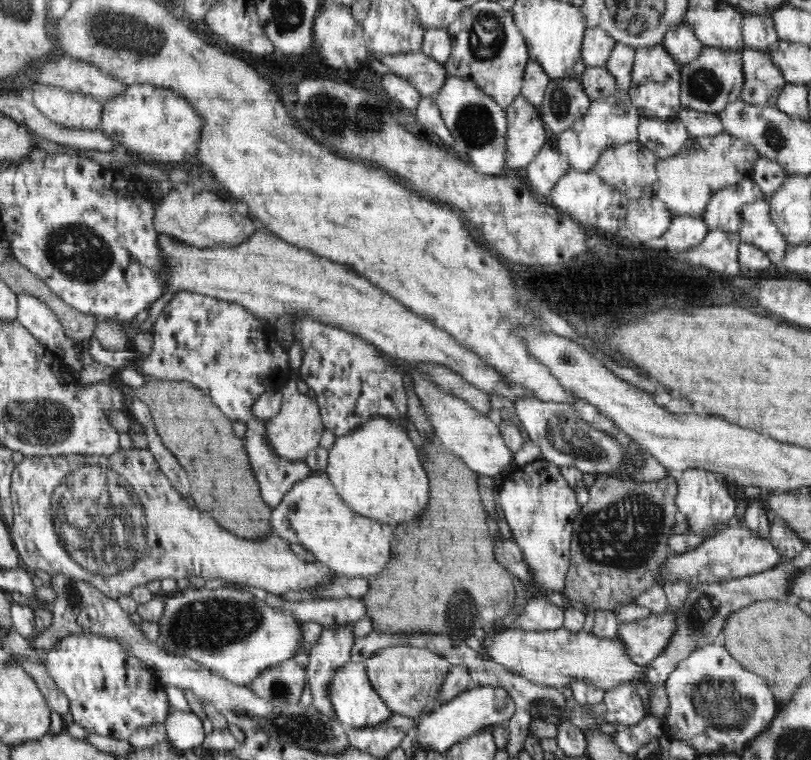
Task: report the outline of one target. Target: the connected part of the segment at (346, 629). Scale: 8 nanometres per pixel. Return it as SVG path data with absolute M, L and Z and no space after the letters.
M330 625L324 627L318 644L310 650L306 668L309 687L313 698L312 704L326 717L335 718L331 699L328 698L332 677L336 669L351 660L354 646L354 625Z

